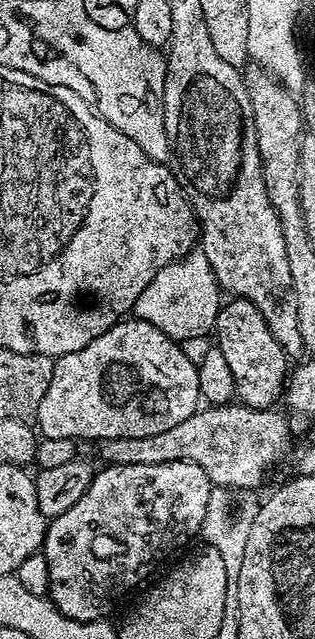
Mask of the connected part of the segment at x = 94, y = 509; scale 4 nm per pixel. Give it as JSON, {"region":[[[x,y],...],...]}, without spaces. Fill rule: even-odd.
{"region":[[[192,462],[160,464],[105,465],[92,475],[90,488],[78,504],[66,508],[62,516],[47,523],[42,556],[50,570],[47,597],[70,620],[99,622],[109,617],[119,598],[124,598],[156,566],[156,558],[168,550],[184,546],[199,535],[206,517],[210,492],[214,485],[206,472]]]}

